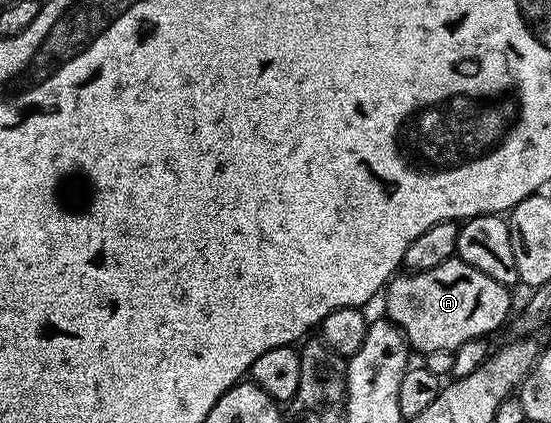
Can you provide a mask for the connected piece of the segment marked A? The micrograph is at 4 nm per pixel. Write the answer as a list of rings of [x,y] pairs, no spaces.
[[[454,257],[443,261],[443,265],[435,265],[435,269],[394,275],[383,291],[384,314],[404,333],[405,342],[414,352],[435,349],[454,352],[459,345],[489,337],[492,331],[510,322],[513,299],[509,291],[506,284]]]

